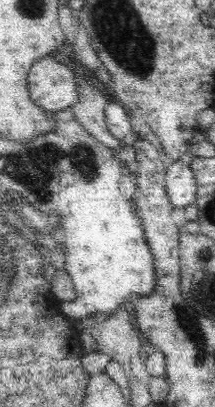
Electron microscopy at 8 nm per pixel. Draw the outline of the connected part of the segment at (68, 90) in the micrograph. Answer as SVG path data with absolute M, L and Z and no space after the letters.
M49 55L31 63L27 78L30 99L47 113L62 111L78 101L74 68Z

